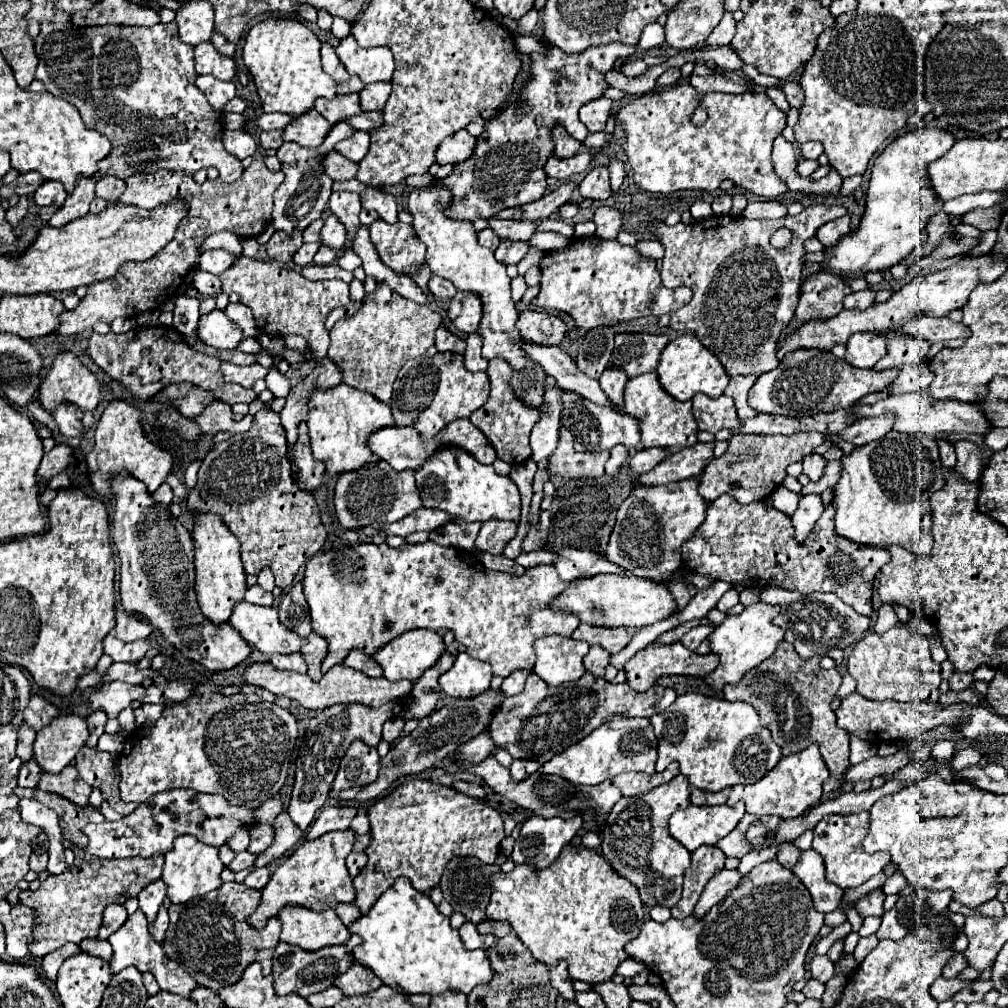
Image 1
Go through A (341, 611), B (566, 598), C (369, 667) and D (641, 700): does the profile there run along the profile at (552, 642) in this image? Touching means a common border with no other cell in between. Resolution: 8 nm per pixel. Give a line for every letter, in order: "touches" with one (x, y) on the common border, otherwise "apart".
A: touches (541, 637)
B: apart
C: apart
D: touches (556, 685)

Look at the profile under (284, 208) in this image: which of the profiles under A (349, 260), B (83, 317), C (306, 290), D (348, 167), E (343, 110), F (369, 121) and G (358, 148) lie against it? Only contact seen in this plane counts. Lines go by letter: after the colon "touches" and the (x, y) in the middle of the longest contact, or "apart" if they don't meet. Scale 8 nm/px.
A: apart
B: touches (273, 194)
C: apart
D: touches (323, 166)
E: touches (338, 123)
F: touches (351, 125)
G: touches (342, 140)

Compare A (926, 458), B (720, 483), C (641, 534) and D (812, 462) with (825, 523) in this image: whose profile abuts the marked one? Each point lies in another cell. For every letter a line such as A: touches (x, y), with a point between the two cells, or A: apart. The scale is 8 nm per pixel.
A: touches (847, 538)
B: touches (735, 499)
C: touches (693, 535)
D: apart

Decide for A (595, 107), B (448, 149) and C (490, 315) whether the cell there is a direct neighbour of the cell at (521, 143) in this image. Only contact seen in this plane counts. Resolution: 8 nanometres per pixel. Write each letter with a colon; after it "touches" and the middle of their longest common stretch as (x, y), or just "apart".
A: touches (581, 107)
B: touches (470, 156)
C: touches (450, 204)

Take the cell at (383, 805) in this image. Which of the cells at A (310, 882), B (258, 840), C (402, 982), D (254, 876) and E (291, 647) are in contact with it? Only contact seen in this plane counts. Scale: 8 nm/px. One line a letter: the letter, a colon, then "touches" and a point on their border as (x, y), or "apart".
A: touches (354, 889)
B: apart
C: touches (391, 886)
D: apart
E: apart

